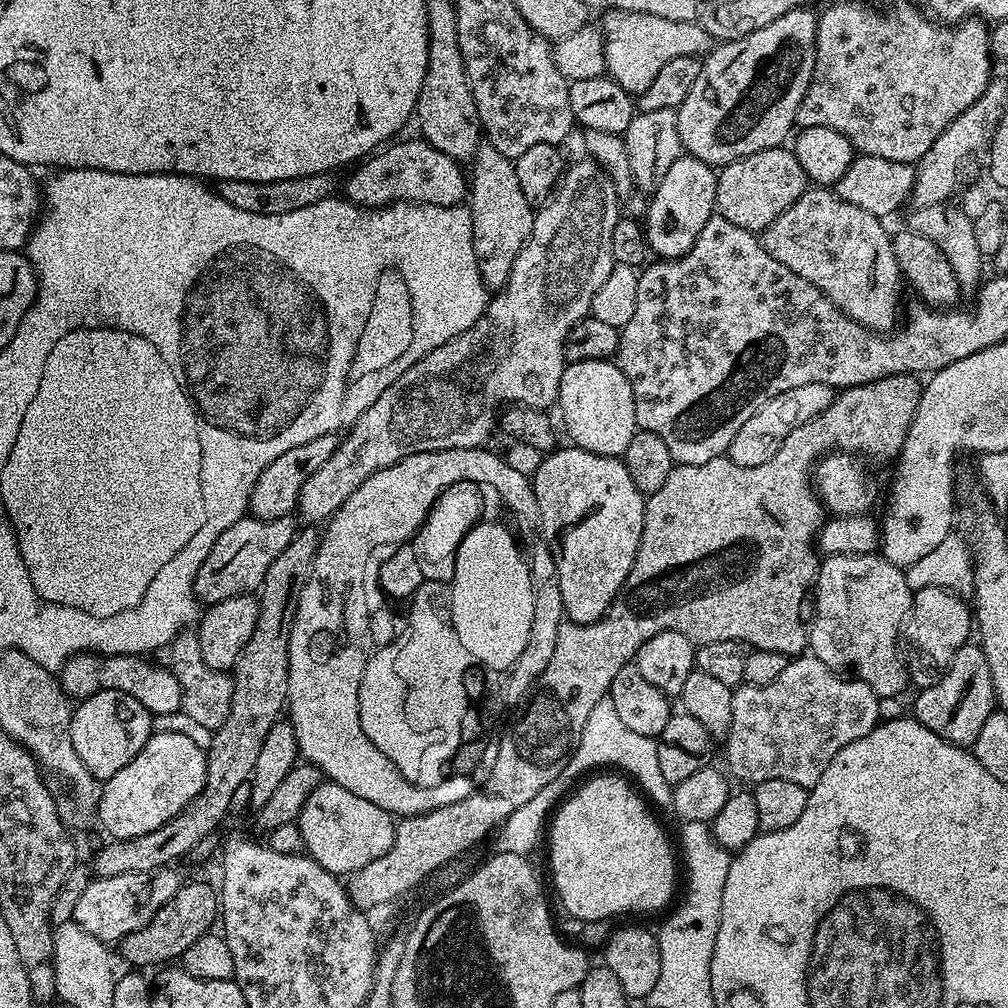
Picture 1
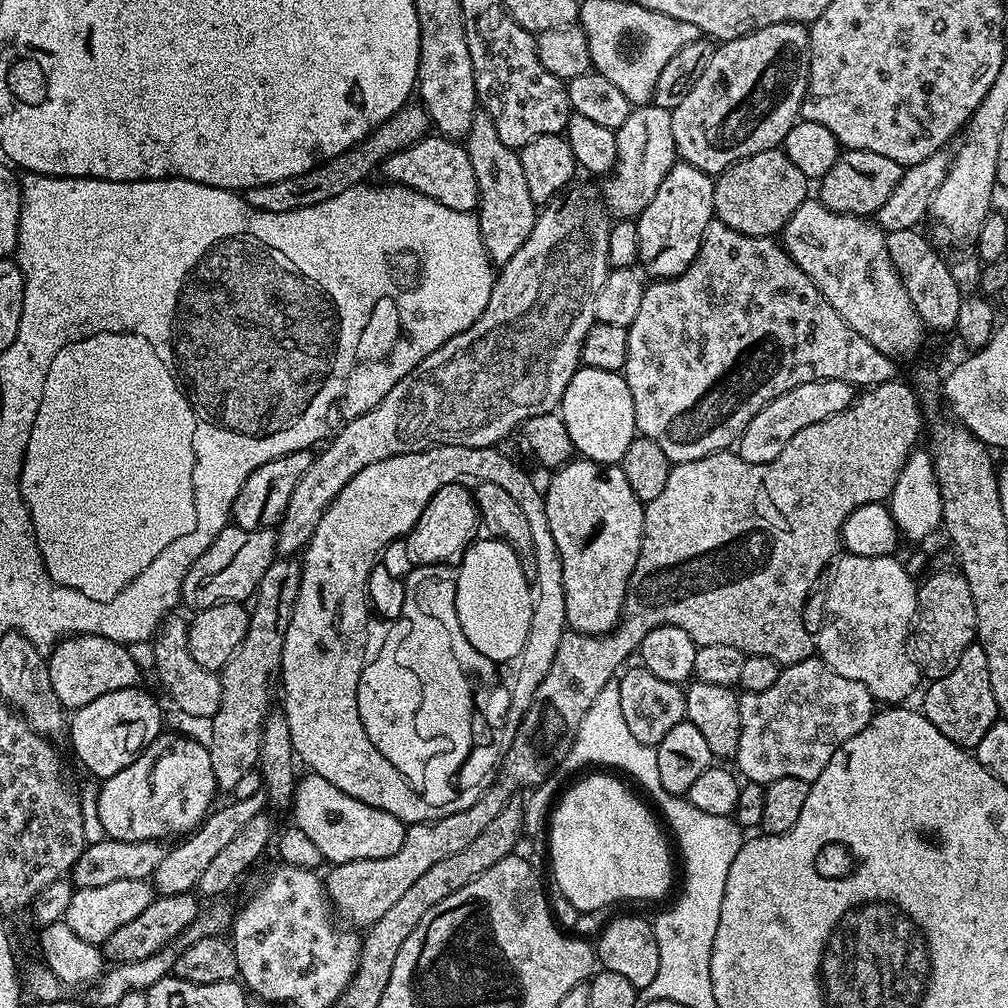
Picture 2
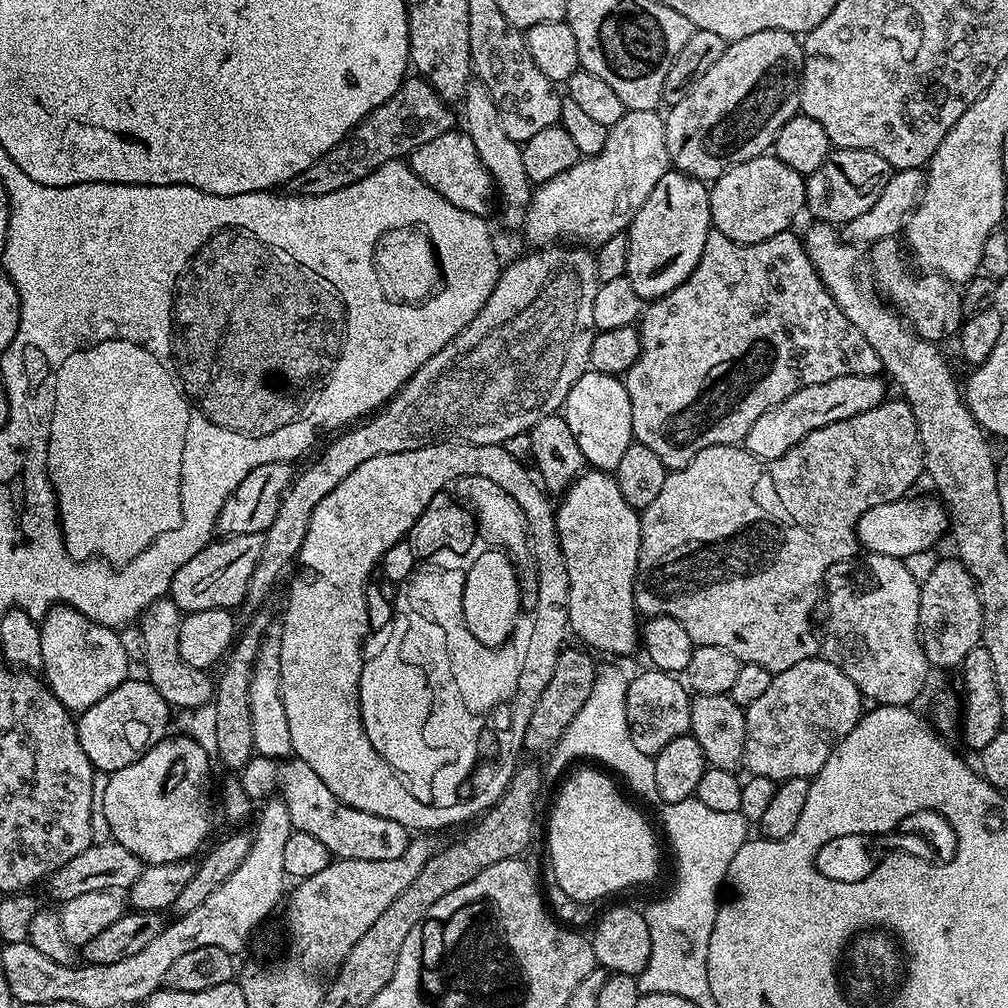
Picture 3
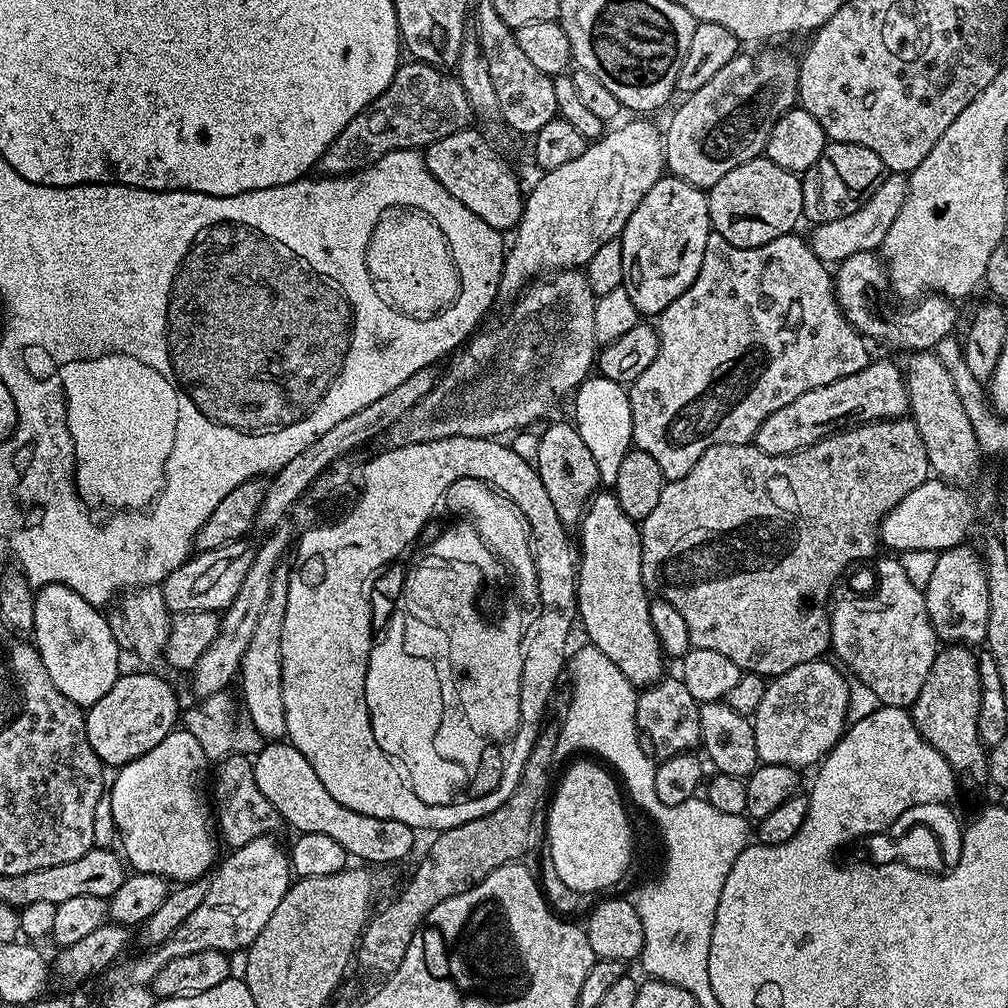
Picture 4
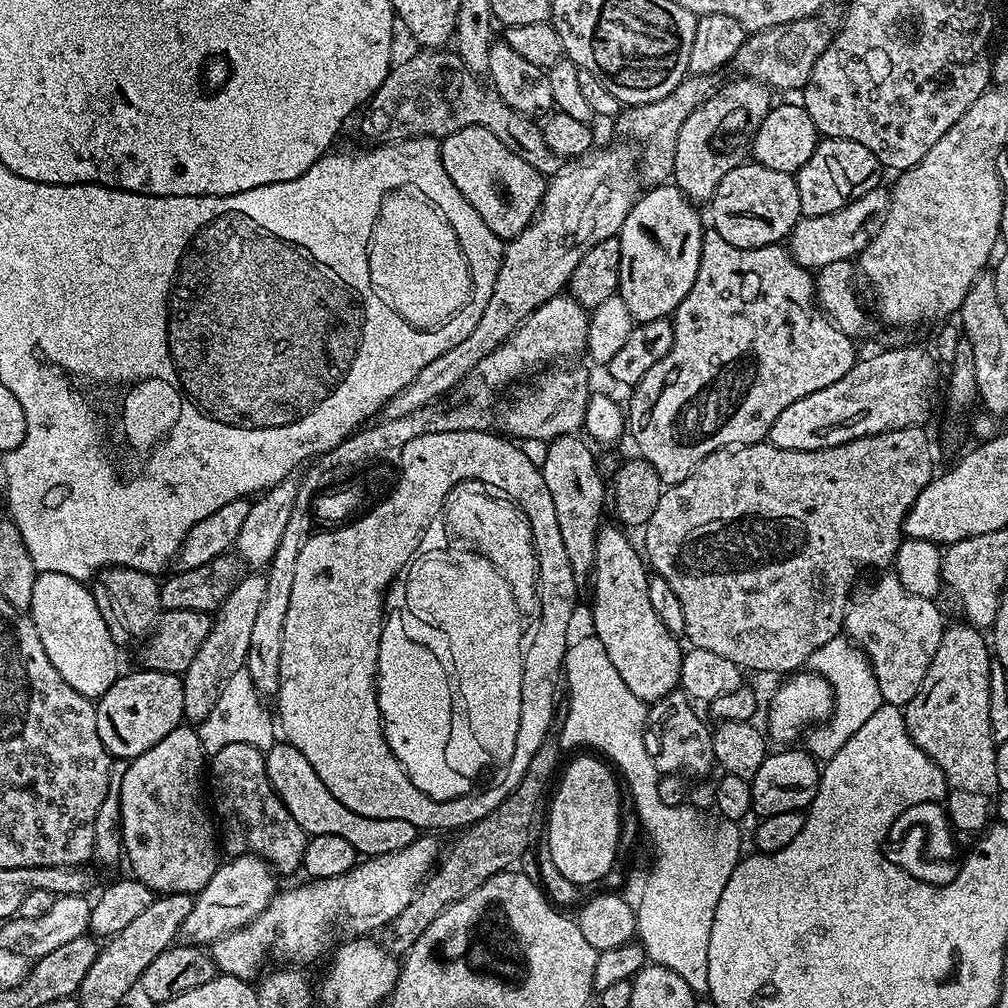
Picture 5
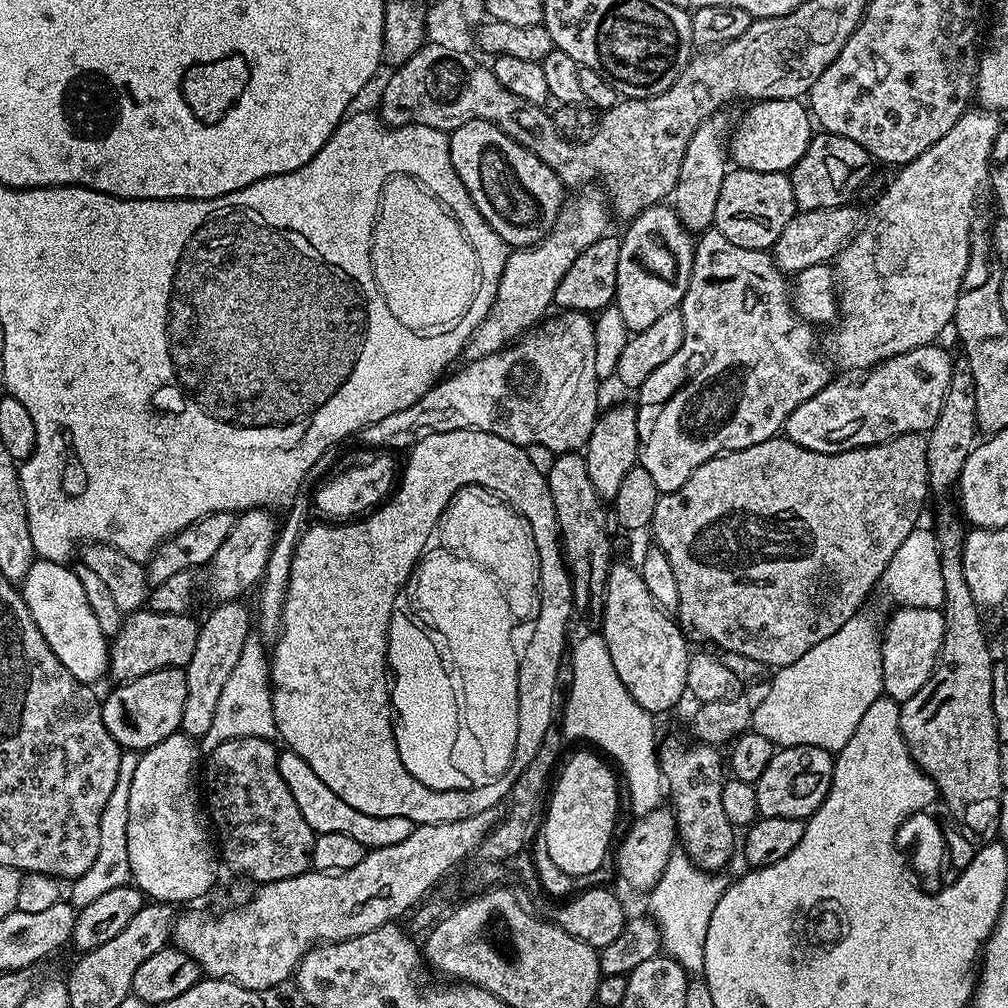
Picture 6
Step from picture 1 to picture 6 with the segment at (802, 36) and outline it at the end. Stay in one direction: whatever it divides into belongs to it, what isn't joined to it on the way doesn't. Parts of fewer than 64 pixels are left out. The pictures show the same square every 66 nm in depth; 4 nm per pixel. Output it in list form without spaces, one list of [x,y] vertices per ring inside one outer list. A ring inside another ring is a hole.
[[[724,110],[718,111],[693,127],[686,154],[682,158],[682,170],[678,170],[676,189],[670,197],[670,204],[676,209],[677,218],[692,234],[706,232],[716,223],[714,210],[718,206],[718,194],[722,190],[726,165],[730,160],[726,151],[726,141],[730,136],[730,120],[728,124],[726,113]]]

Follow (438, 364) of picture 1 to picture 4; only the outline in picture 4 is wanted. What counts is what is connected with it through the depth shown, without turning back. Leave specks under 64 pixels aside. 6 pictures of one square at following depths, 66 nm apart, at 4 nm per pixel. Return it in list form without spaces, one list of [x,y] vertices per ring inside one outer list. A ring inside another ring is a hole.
[[[565,270],[529,284],[509,307],[513,308],[509,310],[508,317],[493,328],[477,331],[462,350],[447,361],[448,369],[437,379],[432,392],[388,429],[386,436],[392,439],[391,447],[405,448],[407,444],[421,444],[451,436],[504,438],[504,435],[507,437],[532,426],[568,391],[569,395],[579,388],[593,371],[598,360],[598,345],[594,338],[595,305],[596,297],[590,290],[588,277],[580,270]],[[285,522],[278,527],[271,529],[267,533],[268,538],[258,544],[254,554],[254,562],[250,562],[250,570],[246,573],[246,578],[242,586],[238,589],[238,594],[234,594],[234,602],[224,609],[220,616],[220,629],[218,638],[210,642],[206,654],[198,658],[196,667],[191,669],[192,692],[199,698],[207,698],[225,691],[228,683],[237,679],[242,662],[242,654],[246,654],[246,645],[250,643],[250,637],[254,635],[254,625],[258,623],[262,609],[266,606],[266,598],[270,598],[270,586],[274,582],[274,570],[285,559],[284,551],[291,549],[294,544],[294,532],[292,536],[291,523]]]

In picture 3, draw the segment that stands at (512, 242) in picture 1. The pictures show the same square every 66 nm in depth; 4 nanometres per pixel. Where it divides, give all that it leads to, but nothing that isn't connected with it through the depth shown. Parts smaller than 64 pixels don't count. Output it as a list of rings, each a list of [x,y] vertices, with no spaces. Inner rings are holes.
[[[469,80],[464,98],[463,131],[474,142],[474,150],[478,154],[482,166],[486,166],[488,173],[492,175],[492,183],[498,193],[498,200],[504,203],[504,209],[500,216],[508,228],[523,229],[524,219],[528,214],[528,203],[532,201],[534,185],[526,174],[526,166],[522,166],[522,147],[517,141],[506,135],[502,130],[502,121],[498,119],[498,106],[494,106],[494,98],[490,98],[490,90],[480,80]]]

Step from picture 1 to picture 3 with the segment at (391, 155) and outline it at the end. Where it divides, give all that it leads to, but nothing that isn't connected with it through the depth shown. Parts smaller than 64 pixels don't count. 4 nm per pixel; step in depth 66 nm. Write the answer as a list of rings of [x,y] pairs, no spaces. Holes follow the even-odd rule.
[[[453,130],[446,134],[438,134],[438,138],[426,142],[410,157],[410,167],[426,186],[438,190],[446,202],[458,206],[475,216],[487,217],[494,204],[494,185],[492,175],[482,166],[482,162],[474,150],[474,142],[463,130]]]

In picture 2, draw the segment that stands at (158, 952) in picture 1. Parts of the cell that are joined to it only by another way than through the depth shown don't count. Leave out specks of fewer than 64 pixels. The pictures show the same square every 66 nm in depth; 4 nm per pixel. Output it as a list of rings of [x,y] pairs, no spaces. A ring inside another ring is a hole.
[[[183,892],[173,896],[157,895],[150,902],[150,906],[146,906],[146,910],[142,910],[142,914],[138,914],[138,918],[126,922],[126,926],[114,930],[114,934],[110,934],[110,938],[104,940],[102,955],[105,961],[112,966],[140,962],[152,954],[158,954],[173,942],[179,941],[183,932],[201,914],[202,907],[199,902],[201,903],[192,892]]]

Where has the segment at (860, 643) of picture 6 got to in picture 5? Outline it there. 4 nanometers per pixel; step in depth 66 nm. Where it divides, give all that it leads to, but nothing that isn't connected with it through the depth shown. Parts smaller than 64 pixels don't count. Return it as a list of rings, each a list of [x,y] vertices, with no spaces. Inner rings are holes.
[[[843,635],[834,637],[830,642],[826,642],[826,646],[814,650],[814,654],[808,659],[807,667],[826,678],[834,694],[832,715],[823,724],[815,725],[802,740],[803,747],[811,752],[817,761],[826,762],[834,758],[834,754],[838,754],[838,750],[842,750],[842,746],[846,746],[850,738],[854,738],[857,730],[874,715],[874,710],[880,708],[884,699],[878,690],[878,678],[864,651]]]

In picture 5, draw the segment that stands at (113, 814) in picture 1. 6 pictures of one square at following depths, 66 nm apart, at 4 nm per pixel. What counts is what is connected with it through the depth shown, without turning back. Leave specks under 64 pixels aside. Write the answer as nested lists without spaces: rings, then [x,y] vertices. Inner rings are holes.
[[[195,727],[170,730],[162,742],[150,746],[125,767],[120,787],[124,856],[132,867],[131,875],[153,893],[195,894],[216,873],[216,832],[204,796],[206,800],[206,753]]]

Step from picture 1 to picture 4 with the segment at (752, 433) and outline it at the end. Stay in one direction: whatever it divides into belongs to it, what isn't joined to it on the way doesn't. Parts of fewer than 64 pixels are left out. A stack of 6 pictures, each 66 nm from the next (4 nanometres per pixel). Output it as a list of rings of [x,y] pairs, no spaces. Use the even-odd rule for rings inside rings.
[[[873,359],[862,370],[846,378],[838,378],[830,382],[830,386],[806,390],[802,398],[794,398],[794,402],[782,406],[782,410],[774,410],[774,414],[770,414],[770,418],[758,426],[754,443],[766,454],[785,456],[801,448],[809,448],[814,442],[841,428],[868,424],[871,420],[903,417],[909,408],[906,376],[901,365]]]

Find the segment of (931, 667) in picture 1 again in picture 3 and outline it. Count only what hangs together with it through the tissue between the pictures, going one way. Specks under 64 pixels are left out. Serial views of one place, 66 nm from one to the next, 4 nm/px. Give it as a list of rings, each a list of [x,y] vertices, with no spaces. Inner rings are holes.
[[[937,559],[930,578],[926,578],[920,585],[922,643],[928,663],[933,669],[963,665],[966,654],[978,647],[984,635],[984,615],[980,609],[976,583],[961,560],[951,559]]]

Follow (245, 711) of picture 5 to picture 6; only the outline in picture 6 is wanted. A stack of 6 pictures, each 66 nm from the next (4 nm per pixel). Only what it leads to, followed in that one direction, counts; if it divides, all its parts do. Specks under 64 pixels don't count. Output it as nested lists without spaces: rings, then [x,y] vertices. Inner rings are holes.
[[[249,638],[242,646],[242,652],[238,654],[238,663],[230,673],[230,678],[226,678],[226,686],[222,686],[222,694],[218,697],[218,710],[214,710],[214,723],[200,738],[200,746],[203,751],[209,752],[222,742],[234,738],[262,738],[275,741],[277,736],[266,644],[259,638]]]

